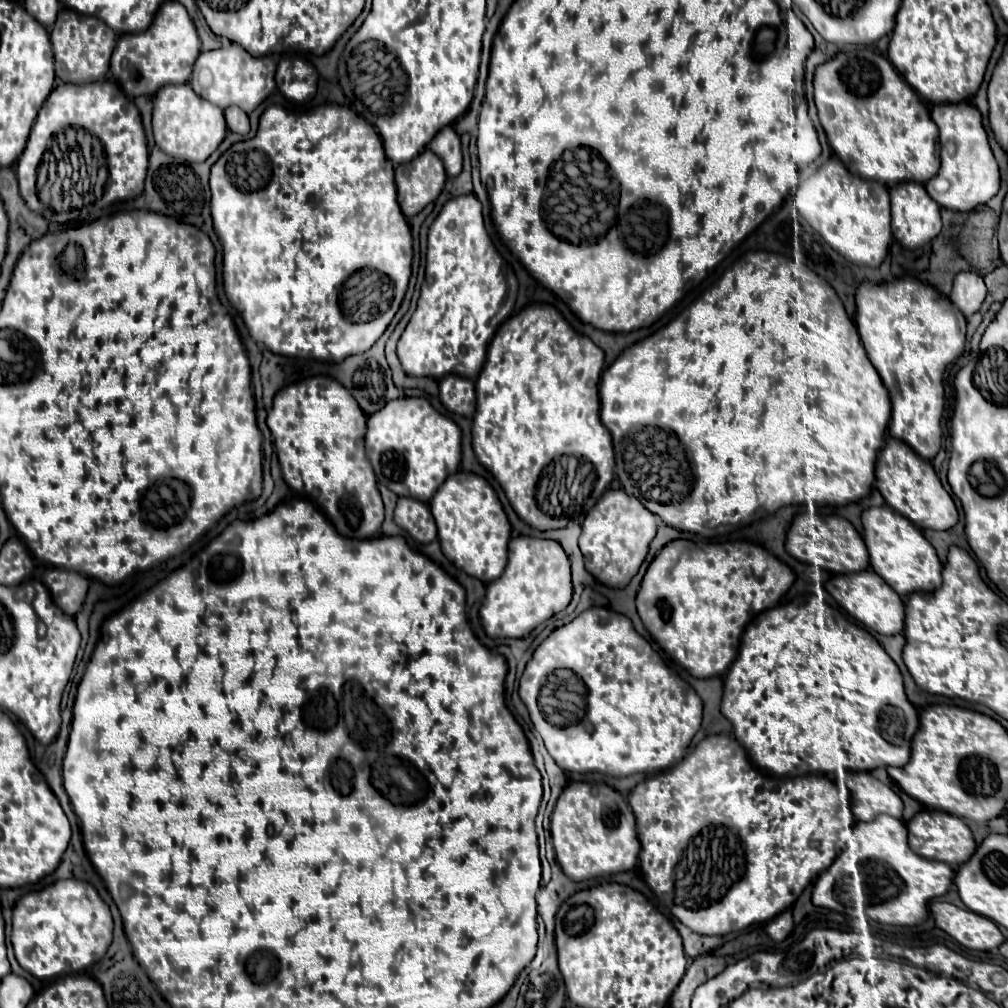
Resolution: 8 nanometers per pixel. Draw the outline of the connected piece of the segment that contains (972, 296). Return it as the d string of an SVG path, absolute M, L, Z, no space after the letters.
M959 272L953 282L951 290L951 302L961 310L965 318L979 312L983 300L985 300L985 282L977 272Z

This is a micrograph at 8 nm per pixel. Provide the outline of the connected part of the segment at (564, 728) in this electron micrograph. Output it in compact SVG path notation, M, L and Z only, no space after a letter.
M591 608L573 622L553 630L527 662L519 682L519 696L529 708L531 722L541 734L547 752L563 770L601 772L617 778L637 772L659 772L679 764L701 726L703 710L697 692L661 664L649 642L635 632L631 620L607 608Z

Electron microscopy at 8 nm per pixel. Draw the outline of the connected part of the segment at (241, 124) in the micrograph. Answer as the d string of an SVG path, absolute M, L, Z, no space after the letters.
M229 106L225 110L225 120L227 120L227 126L231 132L237 132L237 134L249 134L249 118L243 110L239 110L239 106Z

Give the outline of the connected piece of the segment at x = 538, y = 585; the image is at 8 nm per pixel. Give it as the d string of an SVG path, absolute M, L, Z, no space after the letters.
M513 538L509 542L509 562L503 576L487 586L479 616L491 638L525 638L539 624L565 610L571 602L571 566L559 542L541 538Z

